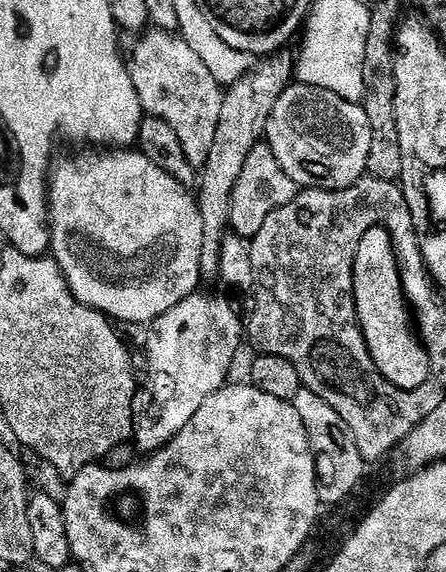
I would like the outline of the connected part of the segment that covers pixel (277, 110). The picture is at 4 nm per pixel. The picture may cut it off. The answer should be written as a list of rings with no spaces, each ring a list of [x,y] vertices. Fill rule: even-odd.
[[[290,84],[283,96],[279,96],[275,108],[271,108],[264,141],[269,143],[271,152],[275,152],[279,168],[283,168],[299,188],[342,190],[366,177],[367,156],[371,156],[371,124],[364,105],[343,100],[335,96],[335,92],[327,92],[323,88]]]

